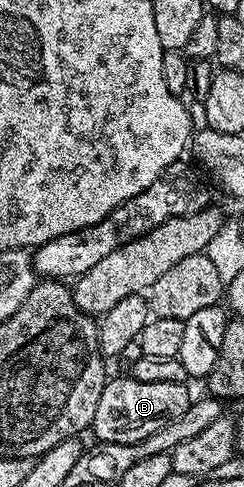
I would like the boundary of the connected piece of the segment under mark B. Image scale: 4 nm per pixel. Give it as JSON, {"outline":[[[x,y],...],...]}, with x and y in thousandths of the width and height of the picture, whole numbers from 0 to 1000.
{"outline":[[[533,774],[443,776],[414,807],[414,823],[398,823],[398,848],[373,867],[393,893],[385,899],[410,910],[594,906],[611,889],[643,889],[643,881],[693,873],[709,856],[742,856],[742,848],[775,840],[791,811],[766,799],[746,786],[615,786]]]}

